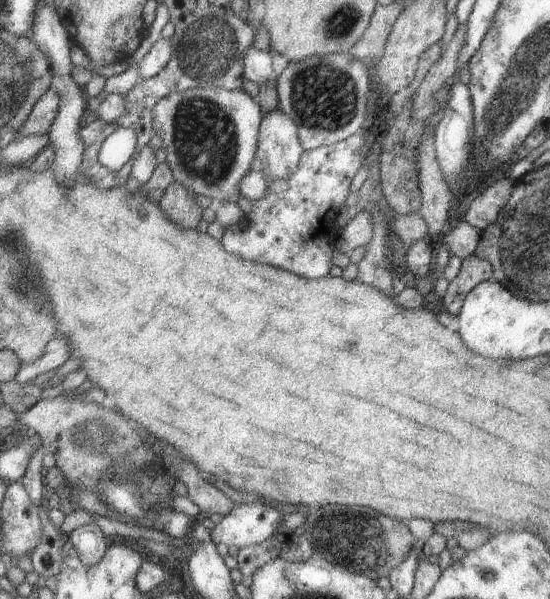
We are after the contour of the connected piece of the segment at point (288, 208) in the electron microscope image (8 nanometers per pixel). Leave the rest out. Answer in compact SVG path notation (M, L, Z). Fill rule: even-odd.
M354 133L351 137L333 145L318 147L313 151L304 150L297 169L289 175L288 179L265 177L267 189L264 195L258 200L251 201L251 212L243 213L239 223L231 225L225 231L225 235L221 239L221 245L225 247L225 251L239 255L243 259L255 261L255 263L287 269L299 277L307 277L307 279L325 277L335 266L333 262L333 254L337 249L335 243L337 243L342 230L337 226L336 219L345 205L347 196L351 193L353 178L364 162L369 142L365 141L363 137L367 135L368 133L365 135Z

